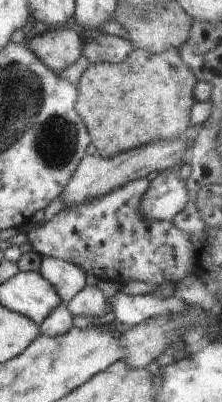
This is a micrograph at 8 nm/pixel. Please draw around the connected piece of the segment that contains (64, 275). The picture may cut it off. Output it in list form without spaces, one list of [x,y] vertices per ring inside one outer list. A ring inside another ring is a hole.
[[[42,257],[38,272],[54,286],[63,303],[68,303],[87,285],[83,269],[60,258]]]

